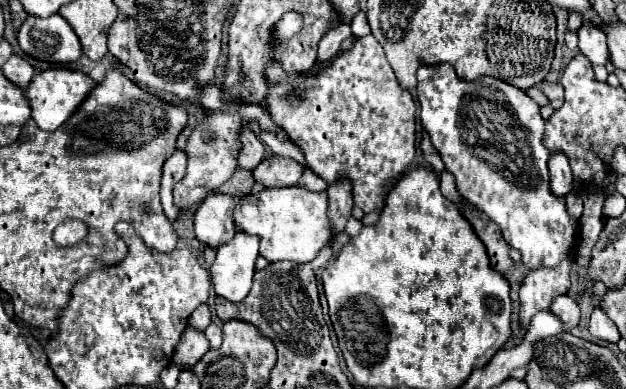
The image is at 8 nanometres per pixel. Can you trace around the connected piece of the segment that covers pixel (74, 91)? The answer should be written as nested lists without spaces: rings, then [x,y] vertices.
[[[46,69],[42,73],[36,73],[32,77],[32,83],[24,89],[24,95],[30,103],[32,109],[32,119],[42,131],[56,131],[76,109],[78,105],[86,99],[86,95],[96,87],[96,83],[80,73],[80,71],[70,71],[70,69]]]

